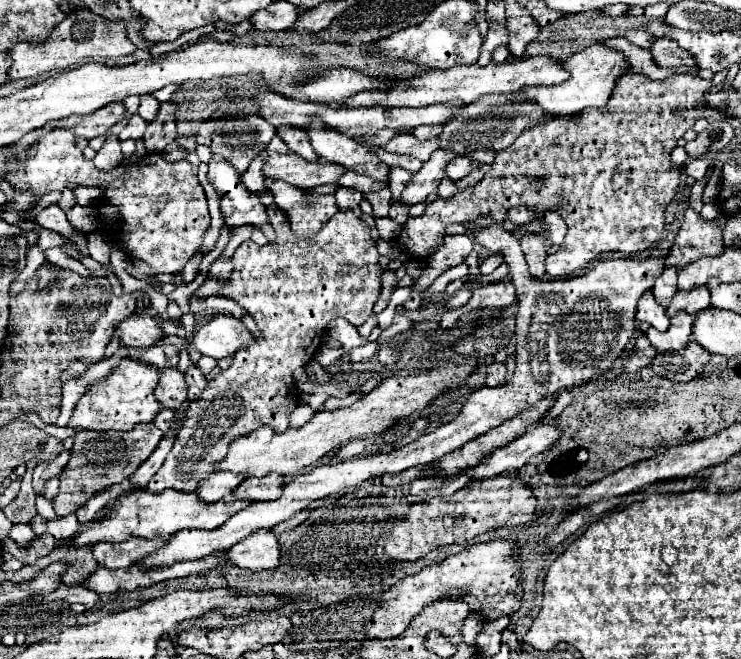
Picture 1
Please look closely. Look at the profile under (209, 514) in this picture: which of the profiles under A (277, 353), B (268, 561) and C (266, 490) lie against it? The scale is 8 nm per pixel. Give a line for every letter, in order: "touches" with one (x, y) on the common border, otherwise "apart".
A: touches (169, 489)
B: apart
C: touches (241, 497)

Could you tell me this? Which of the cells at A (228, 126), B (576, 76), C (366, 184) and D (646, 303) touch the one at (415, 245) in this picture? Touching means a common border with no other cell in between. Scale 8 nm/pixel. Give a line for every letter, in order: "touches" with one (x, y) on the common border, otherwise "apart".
A: apart
B: touches (610, 96)
C: apart
D: apart

